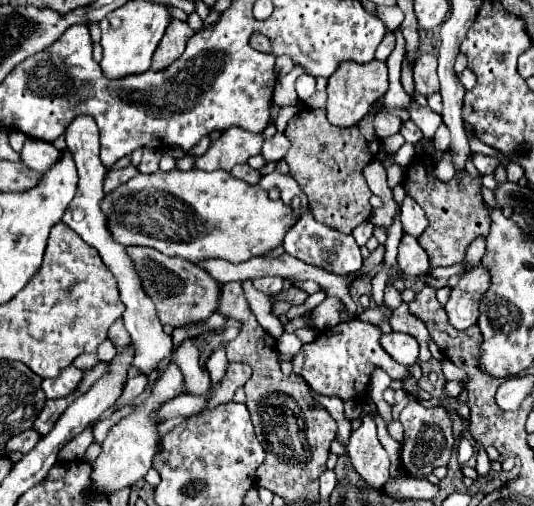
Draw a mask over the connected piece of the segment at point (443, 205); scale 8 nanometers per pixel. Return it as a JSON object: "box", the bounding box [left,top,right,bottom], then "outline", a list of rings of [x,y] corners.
{"box":[406,155,490,267],"outline":[[[416,155],[406,169],[406,193],[416,199],[416,203],[424,209],[430,225],[418,237],[418,243],[430,257],[432,267],[440,265],[456,265],[464,261],[466,247],[472,239],[480,235],[488,235],[490,215],[484,209],[484,201],[480,195],[480,179],[472,179],[468,173],[454,177],[450,183],[442,183],[434,175],[434,161],[430,155]]]}

